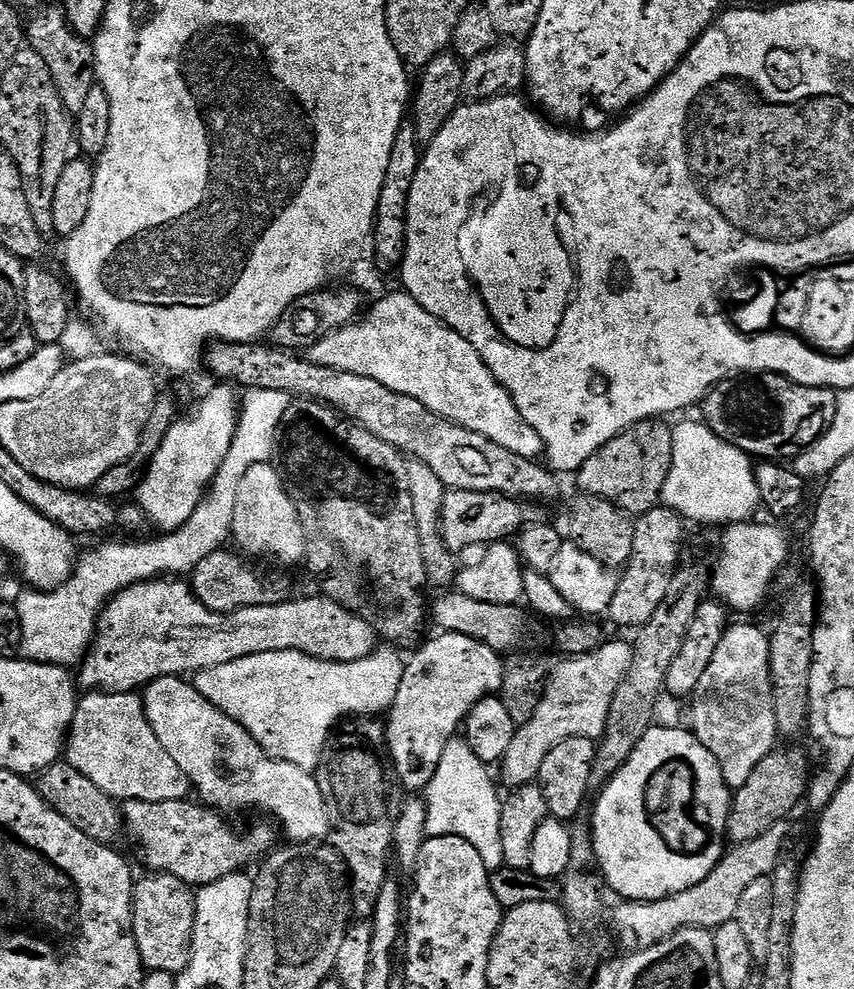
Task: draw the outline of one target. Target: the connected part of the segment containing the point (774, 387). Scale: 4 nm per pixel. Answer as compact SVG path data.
M765 372L759 378L729 378L714 385L702 401L703 408L703 423L730 446L752 458L761 456L759 459L764 462L788 462L799 456L805 448L811 448L834 418L836 392L831 388L811 388L805 384L796 384L787 376Z

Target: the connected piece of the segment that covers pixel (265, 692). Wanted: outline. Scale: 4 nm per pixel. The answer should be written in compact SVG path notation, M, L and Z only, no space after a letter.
M294 650L250 654L246 658L226 662L217 668L197 672L194 676L194 685L213 706L234 722L240 723L268 756L293 763L306 772L312 772L321 763L330 733L341 721L357 716L361 711L380 714L391 705L392 699L395 698L392 695L392 680L396 680L396 664L392 664L392 661L393 658L380 660L380 650L361 660L352 661L352 680L356 680L356 700L352 700L352 688L348 688L348 708L344 708L344 684L352 684L352 680L344 680L344 668L340 668L343 662L320 660L318 657L307 656Z

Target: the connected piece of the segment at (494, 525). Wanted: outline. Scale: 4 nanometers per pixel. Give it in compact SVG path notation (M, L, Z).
M453 488L445 491L444 501L440 507L440 537L444 539L444 545L449 552L457 554L466 546L477 545L499 545L507 536L515 537L529 522L535 521L537 518L535 507L529 506L527 503L511 500L509 496L499 496L493 492L471 492L470 490L458 490Z

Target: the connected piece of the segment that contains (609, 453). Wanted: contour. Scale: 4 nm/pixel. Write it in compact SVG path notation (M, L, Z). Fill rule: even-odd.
M649 418L640 421L639 424L632 425L631 428L624 429L609 444L602 445L580 467L579 472L575 473L574 480L576 480L577 486L580 487L579 491L589 496L607 498L614 507L619 508L621 512L629 517L640 517L644 512L650 511L661 503L660 491L671 468L671 442L672 428L667 423L656 426L656 418L652 418L652 426L650 426Z

